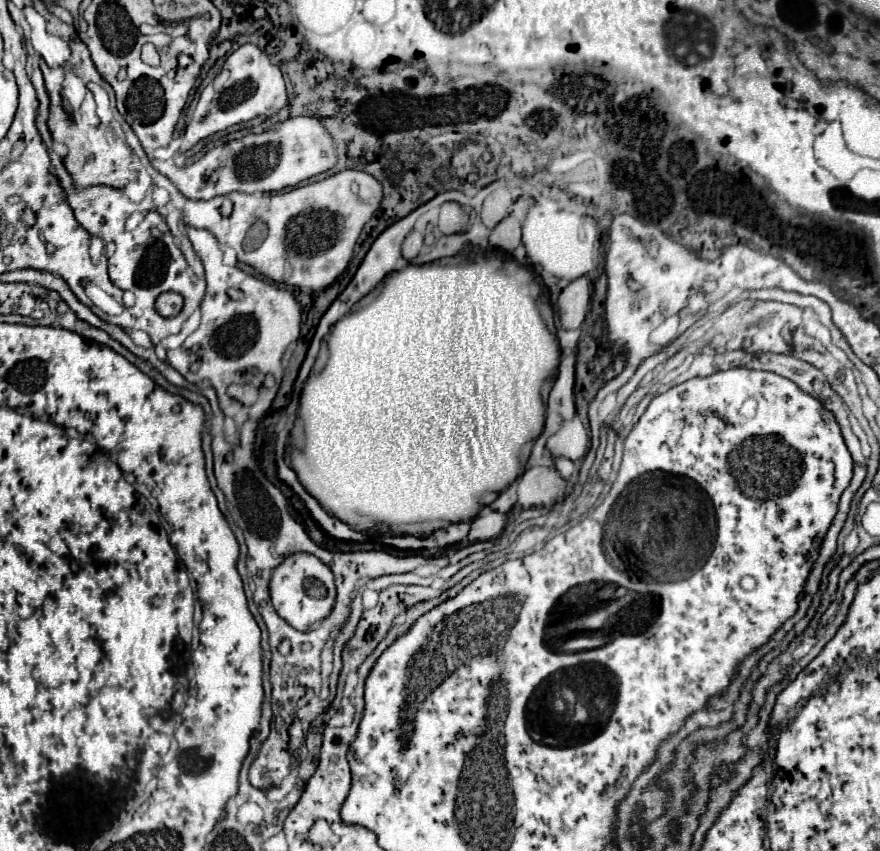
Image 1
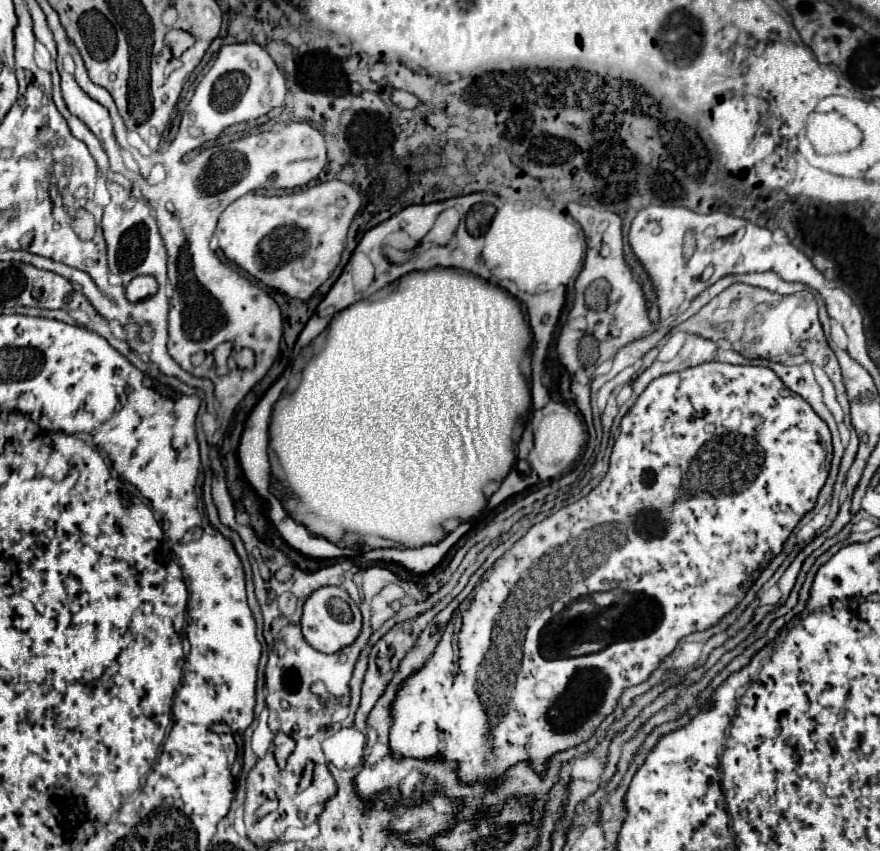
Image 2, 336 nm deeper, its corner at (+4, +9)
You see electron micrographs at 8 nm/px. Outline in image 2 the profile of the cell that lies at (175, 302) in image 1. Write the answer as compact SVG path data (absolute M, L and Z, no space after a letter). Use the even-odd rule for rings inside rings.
M134 277L128 285L126 285L126 297L128 301L136 303L142 301L146 297L152 297L158 291L158 283L152 277Z

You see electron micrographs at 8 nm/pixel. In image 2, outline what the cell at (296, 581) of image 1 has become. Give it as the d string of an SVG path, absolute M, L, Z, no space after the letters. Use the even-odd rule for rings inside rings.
M326 585L326 587L312 591L312 595L306 599L300 625L302 625L304 639L314 649L322 653L336 653L358 637L360 627L362 627L362 615L360 615L358 605L350 599L350 595L342 587Z

